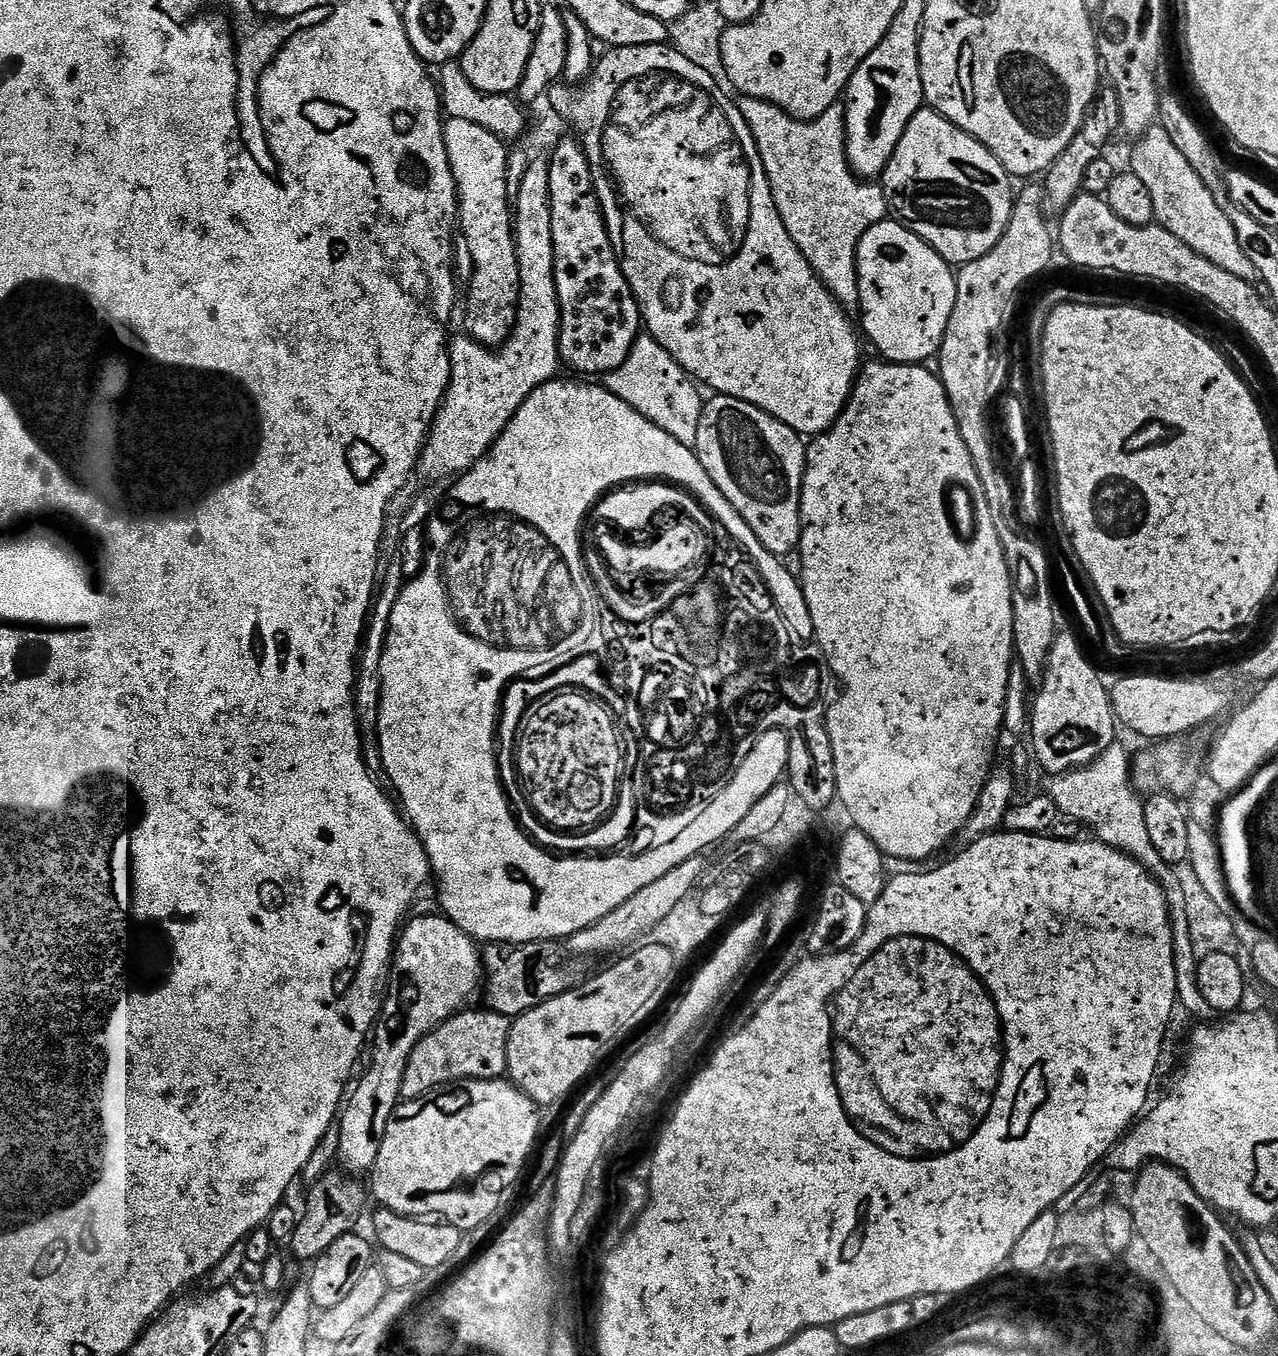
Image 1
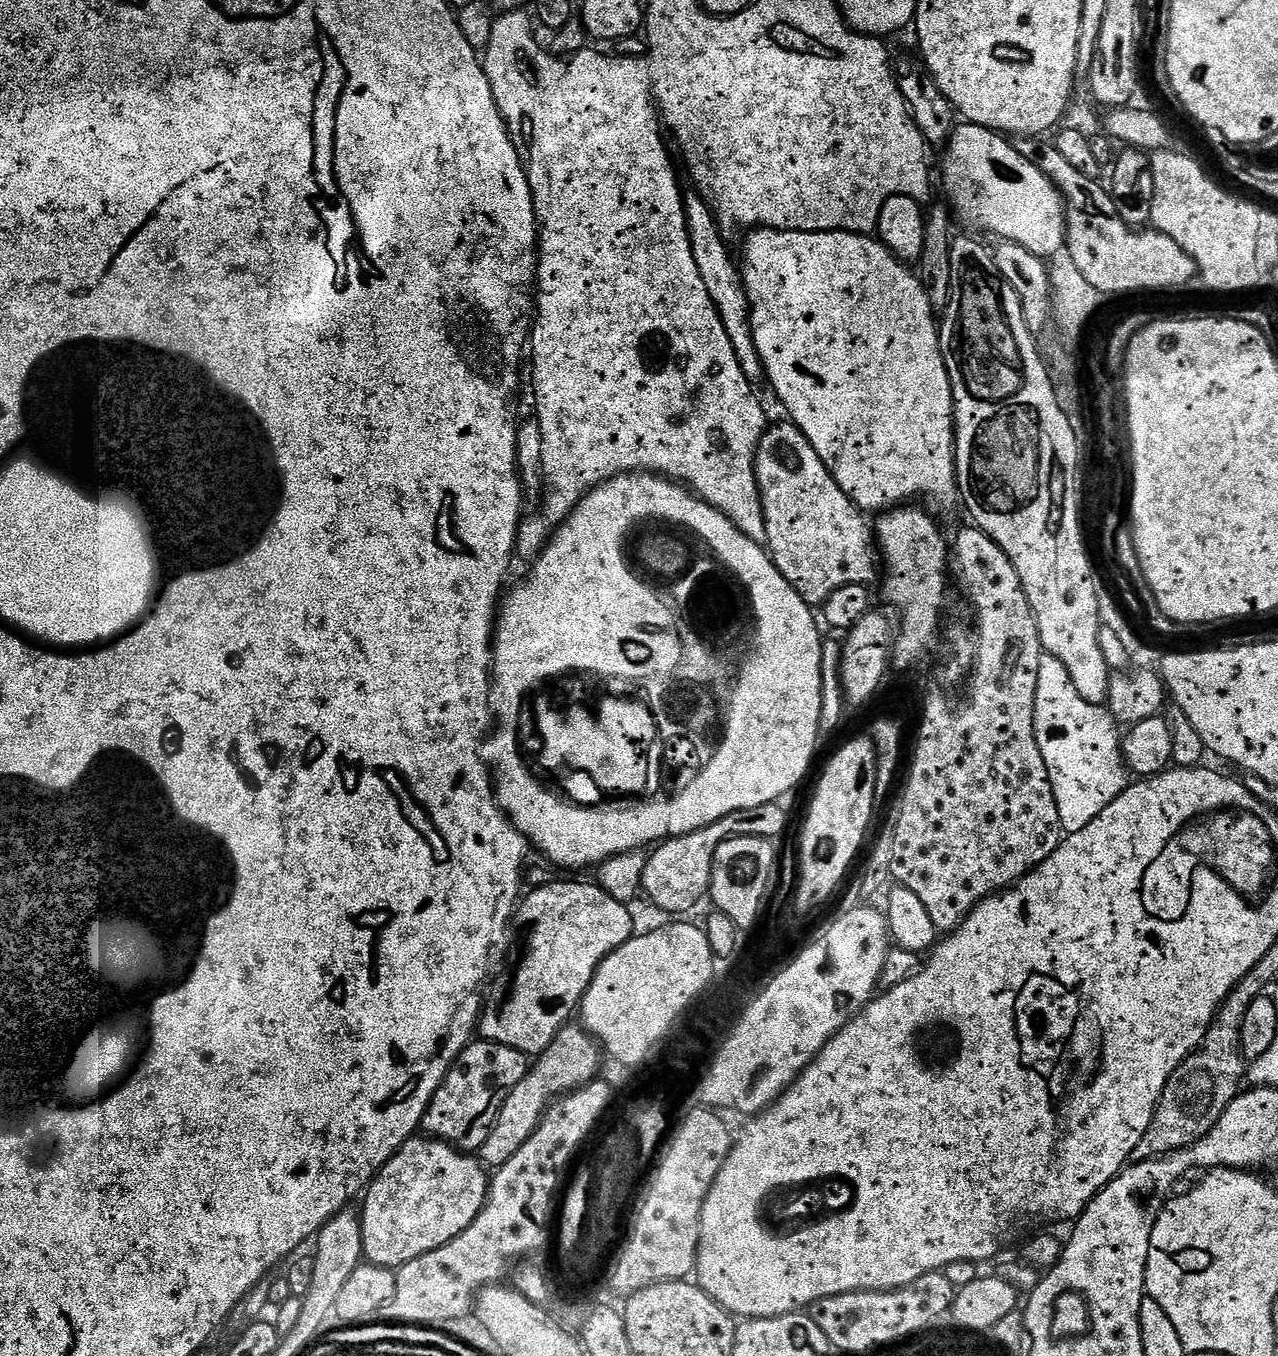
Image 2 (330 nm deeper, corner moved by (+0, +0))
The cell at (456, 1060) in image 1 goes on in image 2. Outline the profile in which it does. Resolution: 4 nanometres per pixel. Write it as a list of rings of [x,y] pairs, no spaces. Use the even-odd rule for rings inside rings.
[[[483,1038],[473,1039],[448,1067],[443,1082],[432,1095],[424,1112],[422,1128],[431,1139],[451,1144],[457,1152],[479,1153],[486,1142],[506,1098],[524,1080],[530,1067],[529,1057],[517,1048],[495,1044]]]

